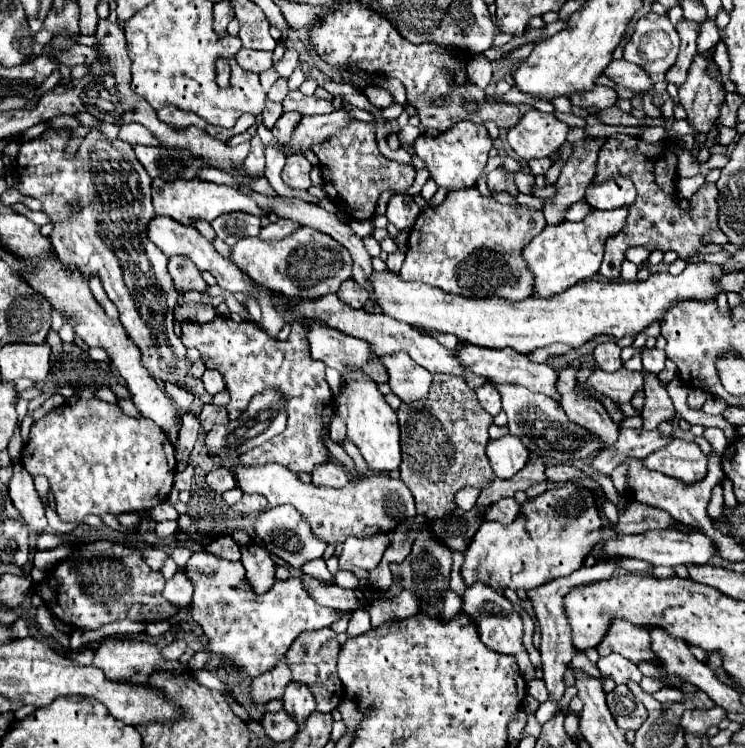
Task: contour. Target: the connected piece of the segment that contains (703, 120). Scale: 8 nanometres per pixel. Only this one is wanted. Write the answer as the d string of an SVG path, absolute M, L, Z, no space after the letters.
M712 51L698 53L686 83L680 87L680 103L688 113L688 121L694 123L698 143L706 141L706 133L712 129L712 121L720 115L726 91L722 83L708 75L708 59Z

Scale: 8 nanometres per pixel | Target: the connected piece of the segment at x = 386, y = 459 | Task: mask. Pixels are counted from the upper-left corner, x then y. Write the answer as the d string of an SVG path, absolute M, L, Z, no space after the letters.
M350 371L346 375L346 391L336 399L336 413L344 419L348 429L348 439L360 449L364 461L372 471L390 473L400 469L402 449L400 449L400 425L398 413L384 401L384 395L378 391L376 383L370 381L362 371Z

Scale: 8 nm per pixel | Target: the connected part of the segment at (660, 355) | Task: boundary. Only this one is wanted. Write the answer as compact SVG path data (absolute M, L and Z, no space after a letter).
M644 349L642 351L642 365L650 373L660 373L666 363L666 353L662 349Z

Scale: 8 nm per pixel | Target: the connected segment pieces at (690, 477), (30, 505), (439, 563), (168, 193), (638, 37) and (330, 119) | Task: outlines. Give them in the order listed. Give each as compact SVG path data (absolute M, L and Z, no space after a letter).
M674 437L664 449L648 455L644 463L648 469L676 477L684 483L698 483L706 477L706 455L702 449L696 443L678 437Z
M14 463L12 471L14 471L14 475L8 485L10 499L12 499L14 507L20 511L20 515L24 517L26 525L36 533L42 533L46 529L48 521L44 515L44 505L40 501L40 495L34 487L34 477L20 463Z
M422 531L420 537L414 541L410 555L400 563L390 563L392 575L400 575L402 589L412 591L420 601L420 613L428 617L440 617L444 595L450 591L450 569L452 569L452 553L436 543L428 531Z
M159 177L153 180L152 187L154 187L152 189L152 203L154 203L156 215L168 215L182 225L196 225L198 221L212 223L218 215L232 213L232 211L244 211L244 213L252 213L258 217L264 215L264 211L250 197L246 197L242 191L238 191L234 187L216 185L216 183L200 181L200 179L162 181Z
M648 13L634 25L634 33L624 47L624 59L644 67L654 83L664 81L666 71L674 65L680 37L666 15Z
M338 109L330 115L304 115L300 119L300 125L296 125L296 131L292 133L288 145L284 147L300 155L306 149L312 149L312 145L332 137L332 133L338 133L340 129L344 129L344 125L348 125L348 121L352 119L354 117L348 109Z

